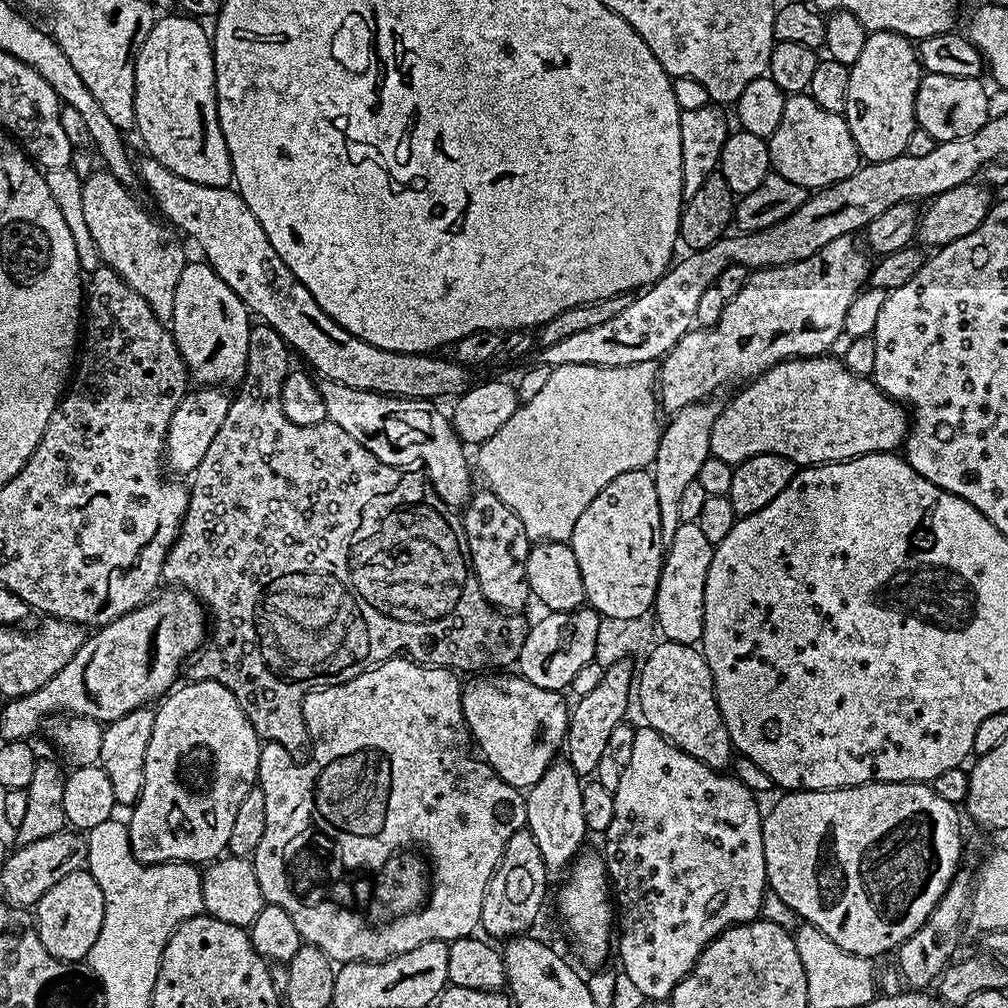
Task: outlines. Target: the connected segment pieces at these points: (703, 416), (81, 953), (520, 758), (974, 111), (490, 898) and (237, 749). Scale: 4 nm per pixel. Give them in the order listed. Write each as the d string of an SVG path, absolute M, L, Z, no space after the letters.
M716 398L699 400L696 404L682 406L682 410L671 413L672 420L663 425L656 461L650 466L654 486L658 490L658 510L660 511L660 542L667 546L674 542L674 530L681 524L678 505L686 486L699 478L702 464L712 455L710 434L714 434L714 422L720 417L721 401Z
M86 870L66 874L66 878L50 886L34 905L36 929L42 944L54 958L65 962L80 962L87 957L98 938L98 930L102 930L103 917L104 891Z
M476 674L463 681L462 714L479 755L488 761L498 778L510 786L527 790L542 778L559 753L556 751L565 747L570 704L563 700L561 693L534 686L534 682L519 674L500 674L497 680L492 676L495 675Z
M950 74L921 75L916 91L916 122L926 130L930 138L936 141L953 140L972 136L989 120L987 116L987 98L989 89L980 85L977 77L950 78Z
M527 830L516 832L510 842L506 842L506 850L502 850L502 858L486 886L486 898L482 898L480 928L483 935L496 942L525 935L531 929L528 927L540 916L540 907L548 892L548 879L548 867L532 833Z
M197 680L187 683L184 685L181 683L175 690L169 691L159 701L158 707L155 709L154 730L150 734L150 746L146 746L146 766L144 767L142 794L136 799L135 805L131 809L131 812L133 811L132 817L127 817L126 820L132 855L137 860L142 861L143 864L183 862L200 866L204 864L202 863L203 860L206 860L205 862L215 861L228 847L230 829L234 827L234 817L238 814L238 806L242 802L242 798L246 798L246 794L250 789L257 787L258 784L262 741L256 735L254 726L248 720L248 715L242 710L242 706L234 698L234 694L229 688L222 686L216 680Z

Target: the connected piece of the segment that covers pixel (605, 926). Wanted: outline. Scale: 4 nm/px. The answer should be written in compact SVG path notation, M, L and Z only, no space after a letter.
M584 850L577 855L567 869L566 877L568 881L564 884L564 889L560 892L560 897L556 900L556 908L560 911L560 916L564 919L564 924L568 927L568 932L572 935L572 940L576 943L576 956L588 968L596 968L608 956L608 947L614 944L614 904L610 899L610 881L608 878L608 868L604 864L604 857L599 851L588 852Z

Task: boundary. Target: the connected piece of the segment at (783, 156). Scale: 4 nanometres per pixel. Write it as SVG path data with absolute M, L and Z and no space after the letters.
M792 94L785 99L782 122L778 122L778 130L767 137L767 142L768 158L775 175L809 190L842 182L862 164L848 121L839 112L822 110L807 94Z

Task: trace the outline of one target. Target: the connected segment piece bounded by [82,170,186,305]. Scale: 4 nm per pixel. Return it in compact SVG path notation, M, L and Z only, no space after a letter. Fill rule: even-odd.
M99 171L83 177L82 211L90 234L94 234L94 242L98 246L101 261L107 267L122 273L127 284L136 286L139 285L140 280L141 260L144 263L145 280L142 291L146 302L153 305L171 301L173 286L178 282L186 263L184 248L176 241L177 233L171 227L161 223L155 215L152 217L128 193L131 192L129 185L118 182L118 178L114 178L114 174L110 171Z

